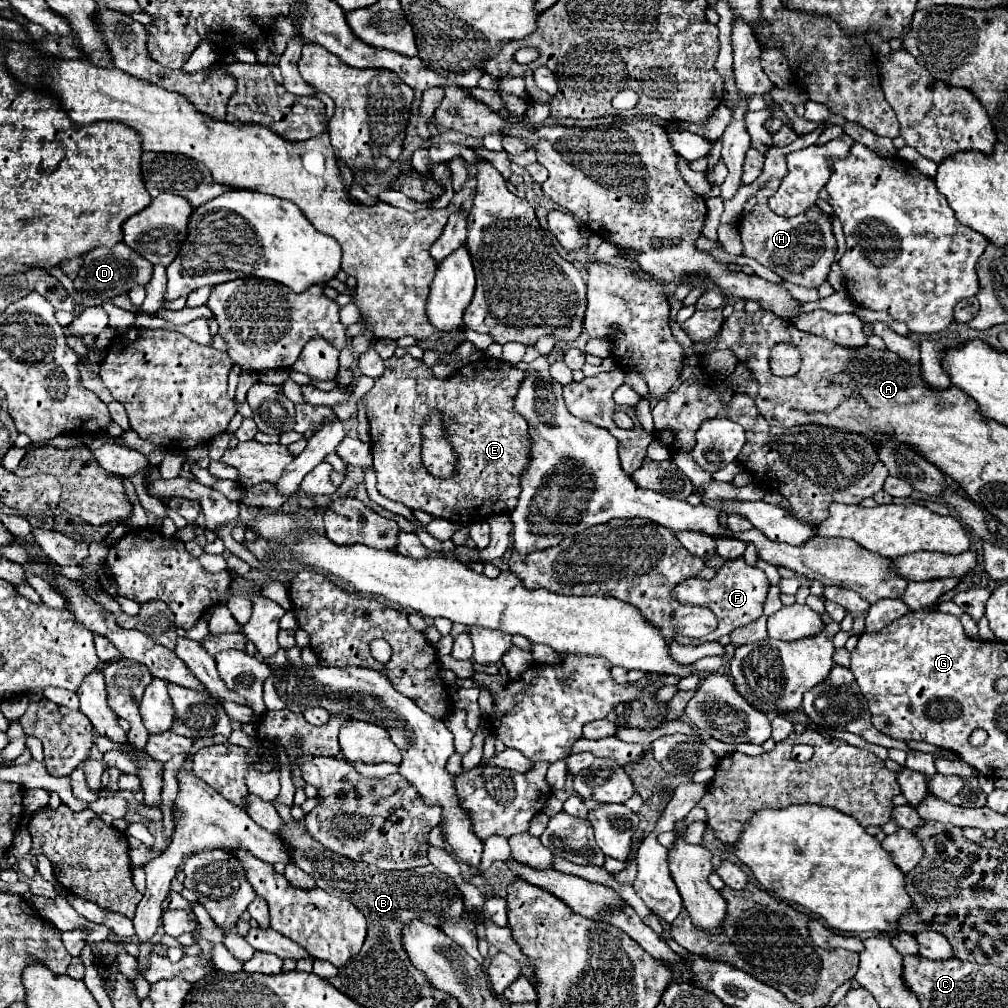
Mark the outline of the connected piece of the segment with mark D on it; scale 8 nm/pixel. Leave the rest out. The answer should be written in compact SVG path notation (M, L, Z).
M121 241L111 249L97 247L97 249L89 251L83 257L83 265L81 265L79 275L73 281L73 285L75 285L75 291L79 291L91 299L113 299L121 293L131 291L135 285L145 285L151 277L151 271L153 271L153 265Z

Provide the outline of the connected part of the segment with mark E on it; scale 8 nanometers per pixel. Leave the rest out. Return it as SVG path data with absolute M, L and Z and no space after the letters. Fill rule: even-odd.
M407 353L401 357L393 355L385 361L385 371L381 377L375 379L373 389L363 395L363 405L369 419L373 465L377 471L377 491L383 497L399 501L413 511L419 509L431 513L433 517L443 517L455 523L473 523L487 519L487 515L511 513L515 509L521 491L521 477L531 461L529 427L525 419L513 409L515 391L519 389L519 383L523 381L525 373L493 357L467 363L455 373L457 375L451 375L447 379L435 379L431 367L427 367L423 361L417 361ZM433 411L443 413L445 437L457 453L457 469L451 479L433 477L421 459L421 429L429 421ZM449 427L455 427L455 433L451 433Z

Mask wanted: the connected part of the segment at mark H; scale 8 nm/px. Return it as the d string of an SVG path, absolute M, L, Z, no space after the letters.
M769 181L755 197L751 197L739 217L739 233L743 243L743 257L755 259L761 265L773 269L783 279L807 289L817 289L829 275L831 263L837 253L837 243L831 231L831 217L811 207L795 217L779 217L767 207L767 195L773 193L779 181Z

